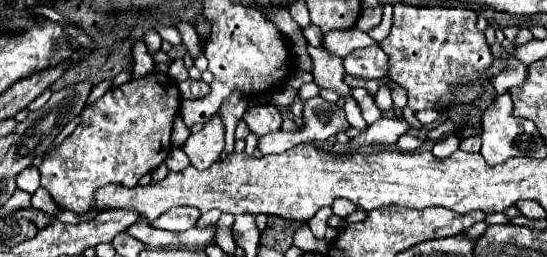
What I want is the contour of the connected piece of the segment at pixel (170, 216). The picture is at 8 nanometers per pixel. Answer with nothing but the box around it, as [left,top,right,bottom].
[151,207,201,231]

